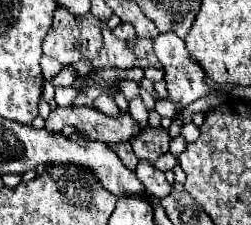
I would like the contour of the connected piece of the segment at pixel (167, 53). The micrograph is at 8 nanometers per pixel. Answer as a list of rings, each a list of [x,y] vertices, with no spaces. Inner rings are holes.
[[[171,31],[161,33],[155,39],[153,51],[163,65],[169,99],[187,107],[189,103],[193,103],[205,95],[221,95],[223,93],[205,83],[205,71],[189,55],[185,41],[175,37]]]

